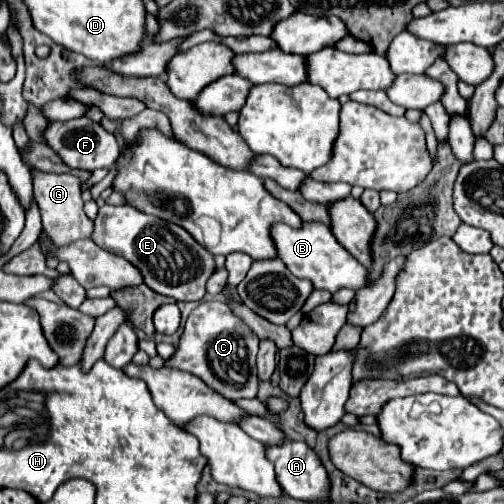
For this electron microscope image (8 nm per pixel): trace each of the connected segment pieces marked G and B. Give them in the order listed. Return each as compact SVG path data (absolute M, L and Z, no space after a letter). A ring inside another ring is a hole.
M34 170L34 196L40 206L40 214L44 216L44 230L54 240L56 246L68 246L76 240L90 238L94 222L84 214L82 198L80 198L80 180L72 174L44 174Z
M304 222L302 228L290 228L288 224L274 224L272 226L272 238L278 250L278 258L288 266L288 270L298 278L308 278L314 288L338 292L342 288L360 290L364 284L368 284L368 272L366 268L346 250L338 244L338 240L332 236L330 226L320 222Z

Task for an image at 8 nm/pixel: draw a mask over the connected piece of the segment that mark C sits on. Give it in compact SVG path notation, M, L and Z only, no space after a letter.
M206 300L188 316L176 352L166 358L166 368L200 376L212 390L228 400L256 398L260 386L260 378L256 376L256 352L258 336L236 318L224 302Z

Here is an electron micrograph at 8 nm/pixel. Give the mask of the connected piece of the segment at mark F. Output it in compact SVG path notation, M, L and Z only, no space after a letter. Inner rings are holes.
M76 118L68 122L50 122L46 130L46 140L48 146L70 166L70 168L80 168L80 170L96 170L96 168L110 168L118 156L120 156L120 146L118 140L112 132L104 130L102 124L92 122L90 118Z

